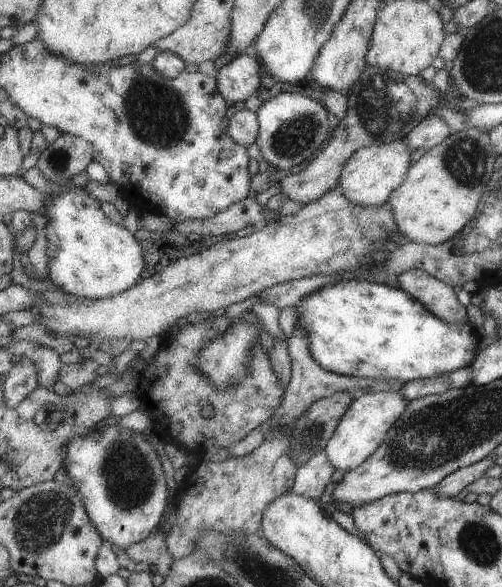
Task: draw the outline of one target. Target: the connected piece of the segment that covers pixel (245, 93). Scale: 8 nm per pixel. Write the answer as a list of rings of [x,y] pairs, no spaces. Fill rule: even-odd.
[[[237,54],[216,71],[216,87],[222,98],[231,105],[244,102],[258,89],[258,65],[256,59]]]

